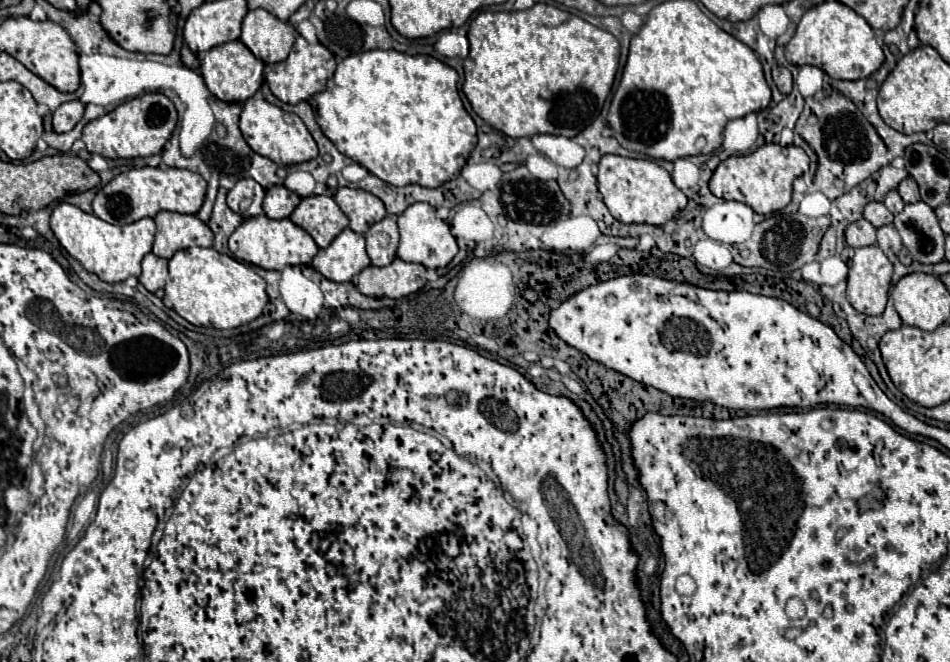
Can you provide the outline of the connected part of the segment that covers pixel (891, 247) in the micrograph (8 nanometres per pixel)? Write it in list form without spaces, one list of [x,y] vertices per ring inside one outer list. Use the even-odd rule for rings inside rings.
[[[884,225],[878,229],[878,247],[888,255],[888,259],[898,257],[898,251],[902,249],[902,239],[892,225]]]

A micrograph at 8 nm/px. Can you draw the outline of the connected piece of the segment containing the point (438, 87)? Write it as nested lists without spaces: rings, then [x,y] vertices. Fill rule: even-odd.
[[[374,49],[374,51],[364,51],[364,53],[358,53],[358,55],[350,55],[342,63],[338,63],[334,77],[328,81],[326,91],[318,93],[314,97],[314,103],[316,103],[316,121],[322,129],[322,133],[336,145],[336,149],[340,153],[344,153],[346,157],[350,157],[352,161],[366,167],[372,175],[376,175],[382,181],[392,183],[392,185],[412,185],[412,183],[416,183],[416,185],[422,185],[422,187],[438,187],[446,181],[452,181],[460,175],[460,169],[464,167],[464,163],[468,161],[472,149],[476,147],[476,125],[474,125],[472,117],[466,113],[466,109],[462,105],[462,99],[458,95],[458,73],[452,67],[448,67],[446,63],[442,63],[440,59],[430,57],[430,55],[412,57],[412,55],[394,51],[394,49],[388,49],[388,51]]]

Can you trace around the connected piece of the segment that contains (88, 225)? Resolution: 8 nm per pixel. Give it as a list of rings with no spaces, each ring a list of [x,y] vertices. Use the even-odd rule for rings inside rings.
[[[58,203],[54,207],[50,217],[50,229],[54,231],[60,245],[74,259],[78,259],[88,273],[98,275],[106,283],[120,283],[126,281],[130,275],[140,277],[140,263],[144,255],[152,251],[156,233],[154,219],[150,217],[144,217],[130,225],[110,225],[70,203]]]

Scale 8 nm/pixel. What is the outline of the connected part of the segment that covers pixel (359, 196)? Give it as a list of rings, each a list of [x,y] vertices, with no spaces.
[[[340,187],[334,195],[336,203],[344,211],[344,215],[350,219],[350,229],[356,233],[366,233],[370,225],[382,221],[386,217],[384,203],[362,189],[350,189],[350,187]]]

